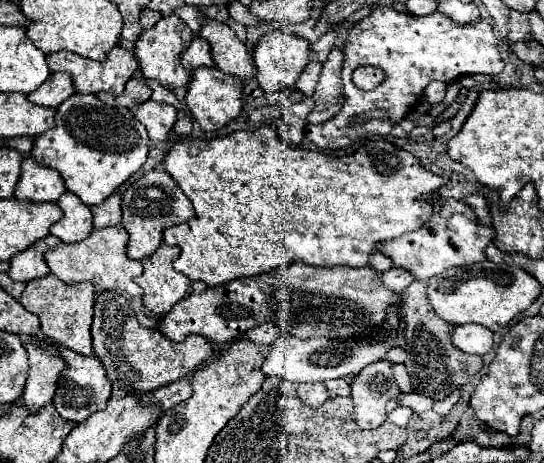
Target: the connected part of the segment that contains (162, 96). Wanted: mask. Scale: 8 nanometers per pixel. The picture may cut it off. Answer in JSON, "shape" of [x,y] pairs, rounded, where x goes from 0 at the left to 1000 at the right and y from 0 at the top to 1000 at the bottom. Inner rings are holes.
{"shape":[[[257,158],[257,164],[268,173],[268,179],[272,181],[272,186],[279,192],[279,197],[283,199],[283,203],[278,205],[278,214],[281,218],[292,220],[292,222],[309,222],[318,227],[320,231],[324,231],[324,238],[327,242],[331,242],[333,238],[333,225],[329,220],[329,216],[324,212],[324,207],[318,203],[316,197],[301,190],[298,184],[294,184],[294,179],[287,173],[278,173],[278,171],[268,171],[267,166],[263,166],[263,162]]]}

